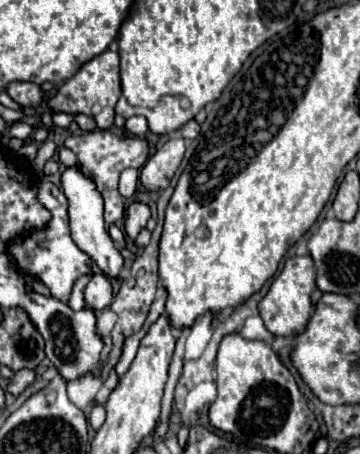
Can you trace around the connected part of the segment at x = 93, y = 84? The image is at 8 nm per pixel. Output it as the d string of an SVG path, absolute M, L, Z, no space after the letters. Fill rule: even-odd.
M106 50L100 56L86 62L70 80L66 80L54 98L48 100L52 112L66 112L66 114L92 114L92 106L100 104L100 112L94 116L98 128L112 128L114 124L114 106L120 98L120 76L118 76L118 52Z

